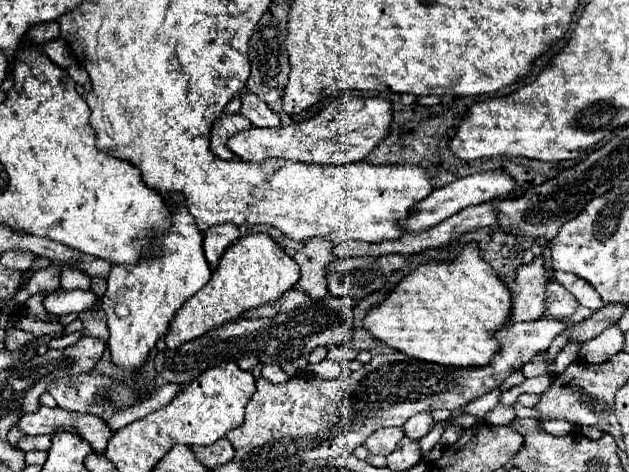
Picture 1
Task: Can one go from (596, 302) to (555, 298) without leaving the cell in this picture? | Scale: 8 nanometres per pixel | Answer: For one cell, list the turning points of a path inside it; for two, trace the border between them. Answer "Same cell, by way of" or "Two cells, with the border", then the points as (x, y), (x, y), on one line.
Two cells, with the border (551, 277), (564, 286), (568, 292), (571, 292), (579, 304)

